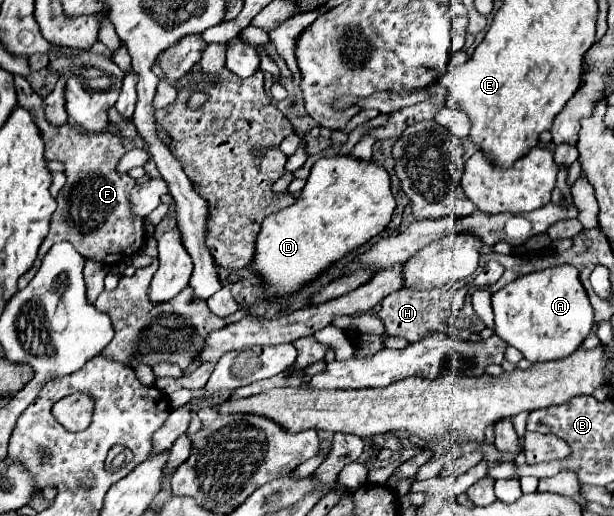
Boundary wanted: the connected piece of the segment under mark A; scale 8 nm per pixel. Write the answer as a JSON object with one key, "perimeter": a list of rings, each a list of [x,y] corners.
{"perimeter":[[[558,265],[518,277],[492,295],[492,309],[496,321],[494,333],[516,347],[530,363],[568,357],[594,327],[592,305],[572,265]]]}

